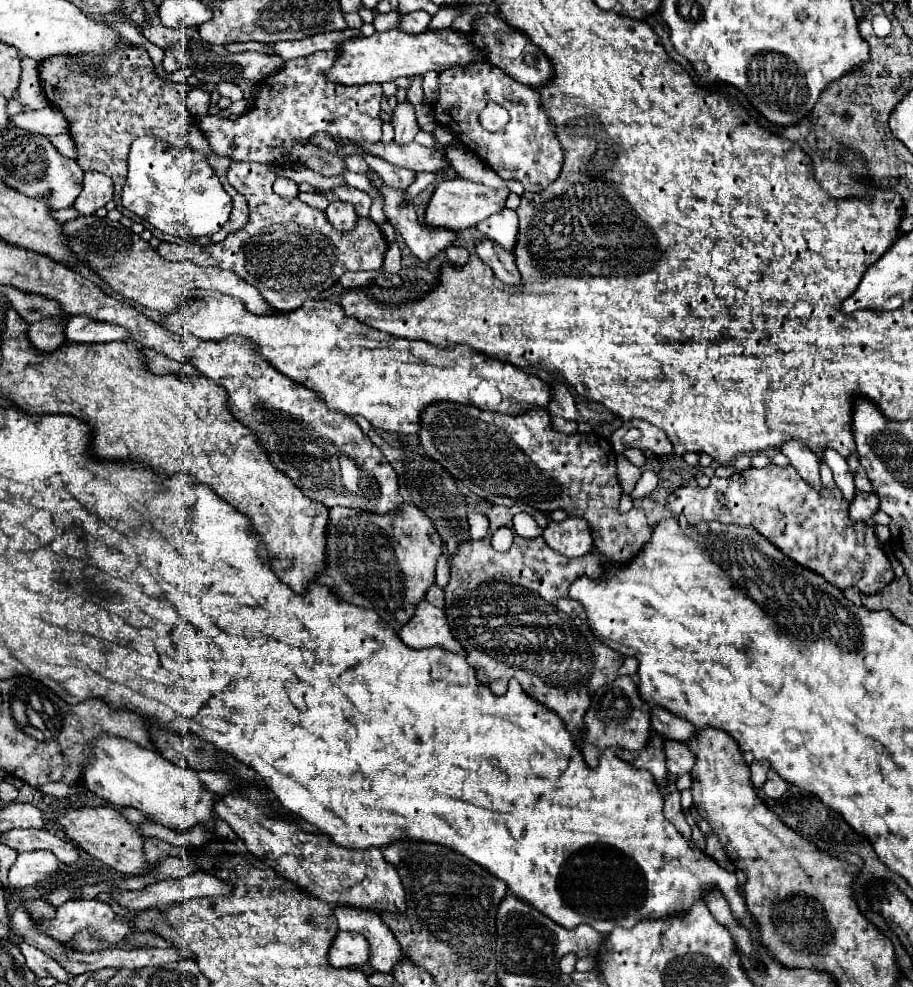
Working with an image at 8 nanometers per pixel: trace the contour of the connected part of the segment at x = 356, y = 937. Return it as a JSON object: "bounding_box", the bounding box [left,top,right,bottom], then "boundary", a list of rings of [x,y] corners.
{"bounding_box":[329,931,369,967],"boundary":[[[339,931],[331,949],[329,963],[333,967],[361,967],[369,961],[369,943],[359,933]]]}

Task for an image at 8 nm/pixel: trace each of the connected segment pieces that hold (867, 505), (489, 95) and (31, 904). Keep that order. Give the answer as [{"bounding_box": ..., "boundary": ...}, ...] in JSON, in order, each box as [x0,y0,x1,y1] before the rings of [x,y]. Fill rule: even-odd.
[{"bounding_box":[849,491,879,523],"boundary":[[[857,491],[855,499],[849,505],[849,517],[853,521],[871,523],[873,515],[879,511],[879,497],[875,493],[861,493]]]},{"bounding_box":[433,63,565,191],"boundary":[[[489,63],[485,65],[467,65],[467,67],[453,67],[439,75],[441,93],[433,107],[435,119],[447,125],[461,143],[481,157],[499,177],[503,179],[517,179],[523,183],[525,191],[543,191],[551,185],[563,167],[565,151],[555,133],[555,125],[549,121],[547,111],[539,105],[539,91],[527,85],[513,81],[505,75],[499,67]],[[493,101],[505,107],[511,115],[509,123],[497,131],[489,133],[483,131],[479,125],[479,111]]]},{"bounding_box":[20,899,55,919],"boundary":[[[20,899],[21,903],[26,907],[29,913],[36,919],[45,917],[49,918],[54,915],[55,907],[41,899]]]}]

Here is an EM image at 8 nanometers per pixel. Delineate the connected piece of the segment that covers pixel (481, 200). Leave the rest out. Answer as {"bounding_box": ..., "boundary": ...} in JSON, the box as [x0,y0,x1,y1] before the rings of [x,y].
{"bounding_box":[425,179,509,231],"boundary":[[[449,179],[441,181],[429,201],[429,207],[425,211],[425,223],[433,227],[445,227],[453,231],[461,231],[467,227],[475,227],[479,221],[487,219],[493,213],[499,213],[505,207],[505,201],[509,197],[509,189],[491,189],[483,183],[469,181],[469,179]]]}

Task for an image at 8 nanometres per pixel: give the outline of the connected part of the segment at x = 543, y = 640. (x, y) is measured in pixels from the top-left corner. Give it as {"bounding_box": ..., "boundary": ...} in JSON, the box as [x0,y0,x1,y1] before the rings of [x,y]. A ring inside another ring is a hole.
{"bounding_box":[445,505,623,743],"boundary":[[[519,505],[519,507],[493,507],[487,517],[489,517],[489,535],[485,539],[479,541],[469,541],[463,543],[453,559],[453,571],[451,571],[451,579],[449,585],[445,587],[445,613],[449,617],[449,623],[453,623],[453,635],[457,637],[457,641],[461,641],[465,653],[467,653],[467,661],[471,667],[475,667],[477,671],[477,679],[481,685],[487,685],[493,695],[505,695],[509,679],[517,679],[523,687],[523,691],[537,703],[545,705],[547,709],[551,709],[553,713],[557,713],[561,717],[561,721],[565,723],[567,731],[571,733],[571,737],[581,743],[583,735],[585,735],[585,721],[583,715],[593,699],[593,693],[609,683],[615,681],[619,677],[619,667],[623,665],[623,657],[621,653],[609,649],[605,643],[597,641],[597,637],[593,637],[591,629],[587,627],[585,621],[585,611],[581,607],[581,603],[573,601],[567,593],[569,585],[581,577],[595,577],[601,579],[603,571],[599,565],[599,559],[589,553],[583,555],[579,559],[569,559],[559,555],[557,551],[553,551],[543,537],[535,537],[535,539],[525,539],[521,535],[515,533],[513,537],[513,545],[507,553],[499,553],[491,547],[491,535],[501,527],[507,525],[513,529],[513,517],[517,513],[529,513],[533,519],[547,519],[539,509],[527,507],[527,505]]]}

